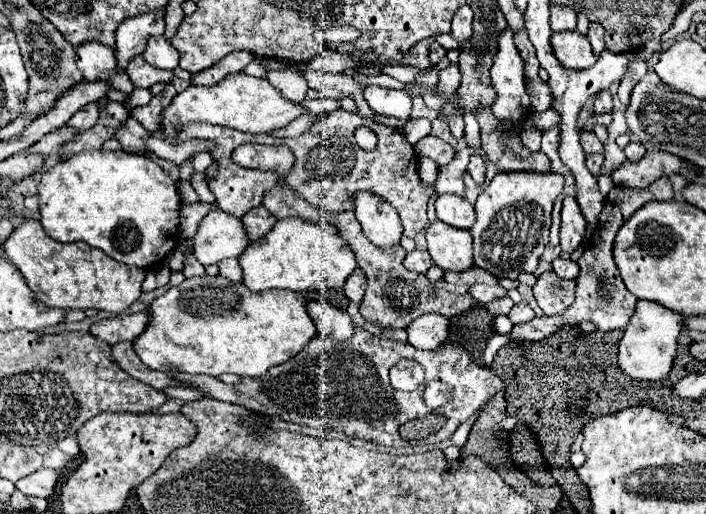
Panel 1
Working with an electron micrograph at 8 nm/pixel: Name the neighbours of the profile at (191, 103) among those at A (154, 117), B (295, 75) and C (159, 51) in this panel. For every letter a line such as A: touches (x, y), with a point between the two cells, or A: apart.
A: touches (163, 111)
B: touches (280, 92)
C: apart

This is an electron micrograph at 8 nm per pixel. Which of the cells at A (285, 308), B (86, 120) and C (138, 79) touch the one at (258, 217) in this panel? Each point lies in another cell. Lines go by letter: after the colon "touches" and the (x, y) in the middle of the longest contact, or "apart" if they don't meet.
A: apart
B: apart
C: apart

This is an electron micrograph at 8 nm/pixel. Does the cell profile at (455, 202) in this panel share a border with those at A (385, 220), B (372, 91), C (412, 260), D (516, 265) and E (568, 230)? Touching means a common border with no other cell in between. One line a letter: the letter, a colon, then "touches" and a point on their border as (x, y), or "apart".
A: apart
B: apart
C: apart
D: touches (475, 217)
E: apart

